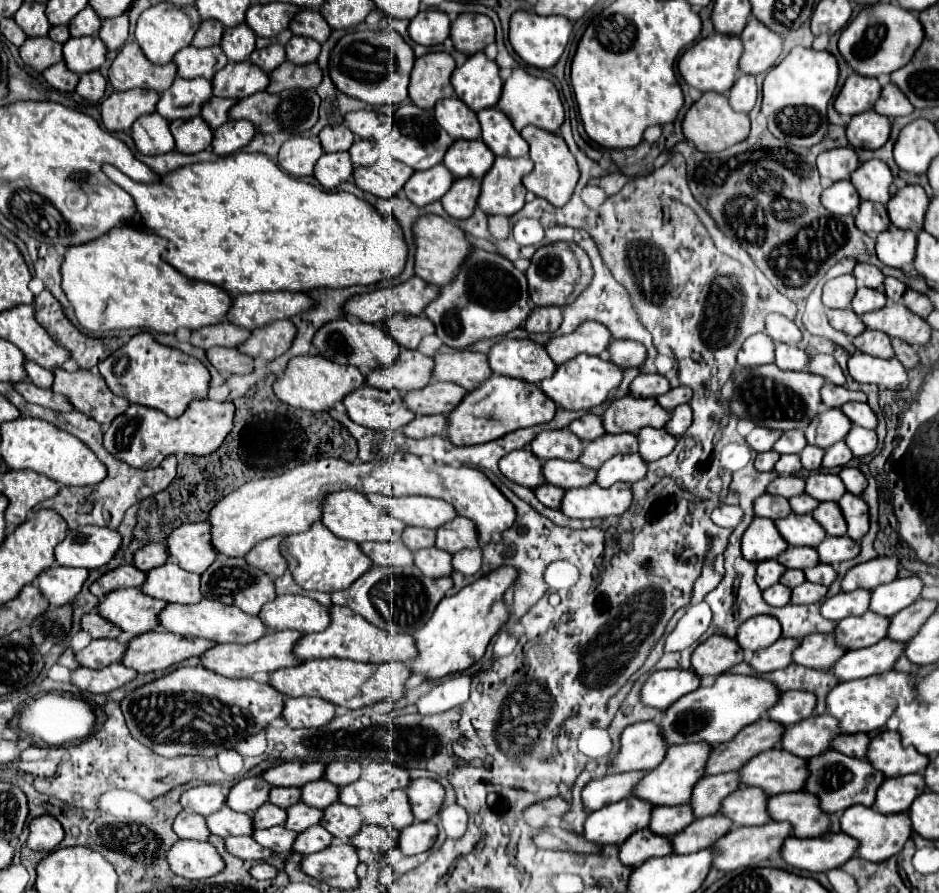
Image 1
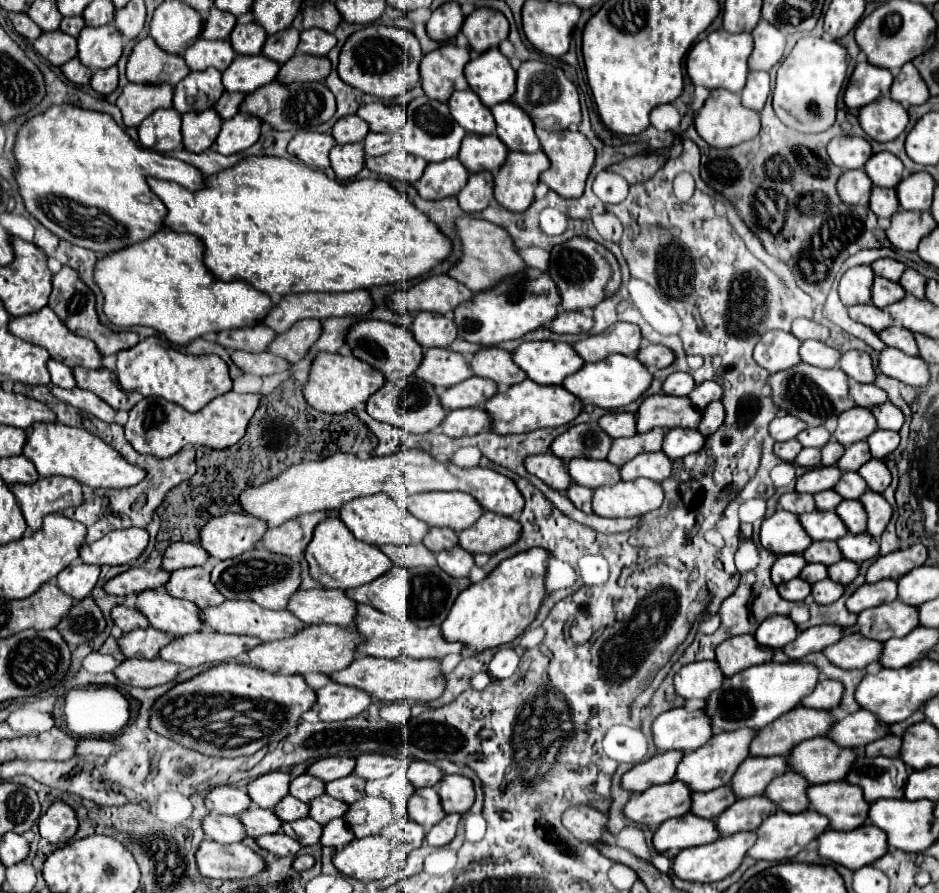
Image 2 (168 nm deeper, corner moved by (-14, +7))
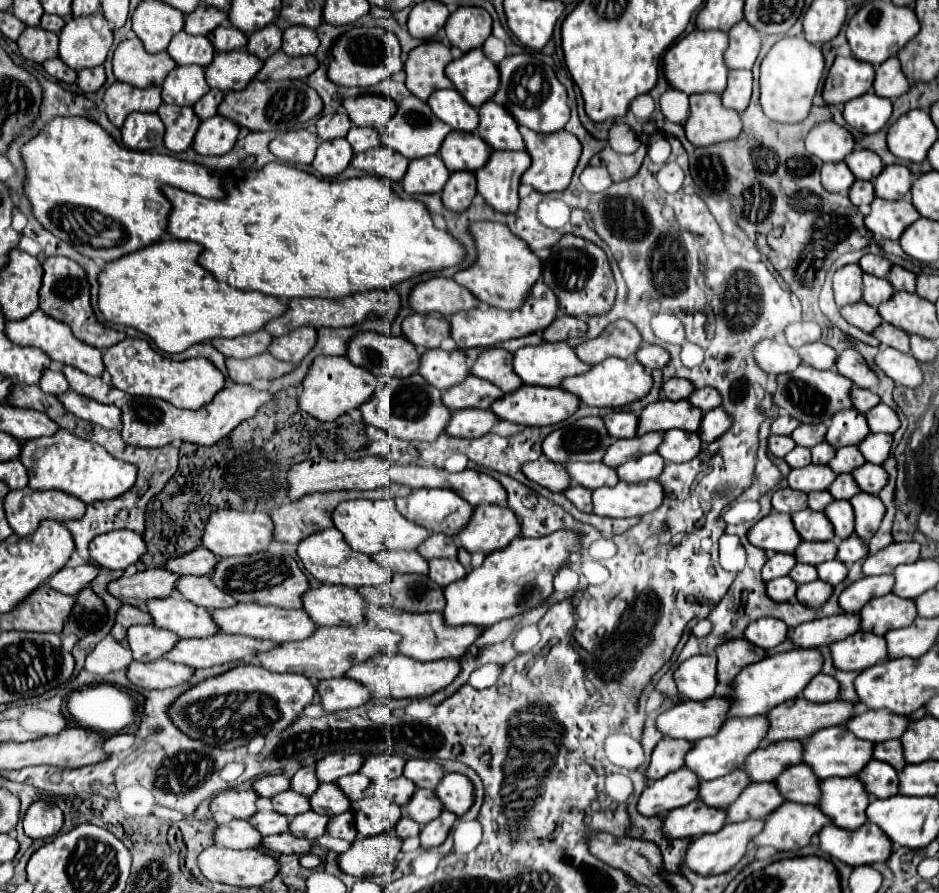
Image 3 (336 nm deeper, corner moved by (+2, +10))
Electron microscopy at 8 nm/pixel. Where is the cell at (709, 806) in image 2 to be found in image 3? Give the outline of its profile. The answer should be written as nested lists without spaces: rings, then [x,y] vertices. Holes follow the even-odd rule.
[[[736,769],[726,777],[702,781],[700,785],[700,799],[710,807],[728,807],[736,797],[752,783],[744,769]]]

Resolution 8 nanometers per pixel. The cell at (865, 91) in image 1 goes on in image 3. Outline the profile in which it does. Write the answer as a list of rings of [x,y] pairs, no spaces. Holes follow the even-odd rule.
[[[836,57],[824,81],[822,97],[830,105],[846,103],[868,93],[874,81],[874,67],[854,57]]]

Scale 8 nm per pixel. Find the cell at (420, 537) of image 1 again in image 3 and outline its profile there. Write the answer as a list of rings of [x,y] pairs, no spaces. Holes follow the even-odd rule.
[[[430,535],[428,541],[424,541],[424,545],[420,545],[418,553],[424,557],[424,559],[438,559],[438,557],[448,557],[448,559],[454,559],[458,555],[458,547],[454,543],[452,537],[448,535]]]

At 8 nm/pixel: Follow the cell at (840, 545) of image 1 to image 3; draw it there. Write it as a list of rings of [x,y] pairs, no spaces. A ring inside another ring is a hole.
[[[852,535],[848,539],[844,539],[840,545],[838,545],[838,559],[850,567],[852,563],[864,559],[868,555],[868,543],[864,539],[860,539],[858,535]]]

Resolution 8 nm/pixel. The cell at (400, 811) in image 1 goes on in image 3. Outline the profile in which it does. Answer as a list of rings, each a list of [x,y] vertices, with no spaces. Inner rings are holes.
[[[418,789],[408,803],[408,811],[416,823],[426,825],[436,819],[444,811],[444,807],[432,789]]]

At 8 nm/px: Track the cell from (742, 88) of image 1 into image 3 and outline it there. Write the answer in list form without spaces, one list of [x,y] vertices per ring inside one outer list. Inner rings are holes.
[[[730,71],[728,73],[728,87],[722,93],[722,105],[742,113],[752,95],[752,71]]]

